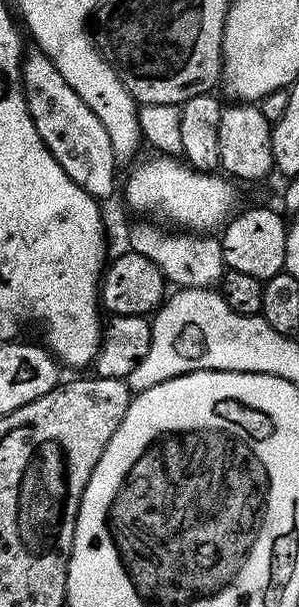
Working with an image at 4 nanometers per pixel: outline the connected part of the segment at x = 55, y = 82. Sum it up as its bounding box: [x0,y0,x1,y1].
[23,50,117,196]

